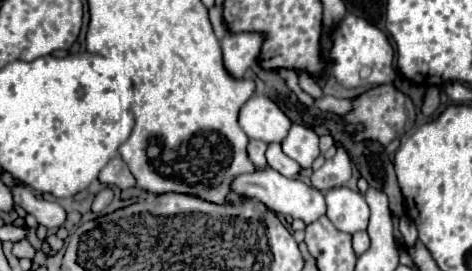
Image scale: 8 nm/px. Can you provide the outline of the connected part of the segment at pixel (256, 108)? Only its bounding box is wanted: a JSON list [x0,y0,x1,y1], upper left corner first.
[239,96,291,144]

